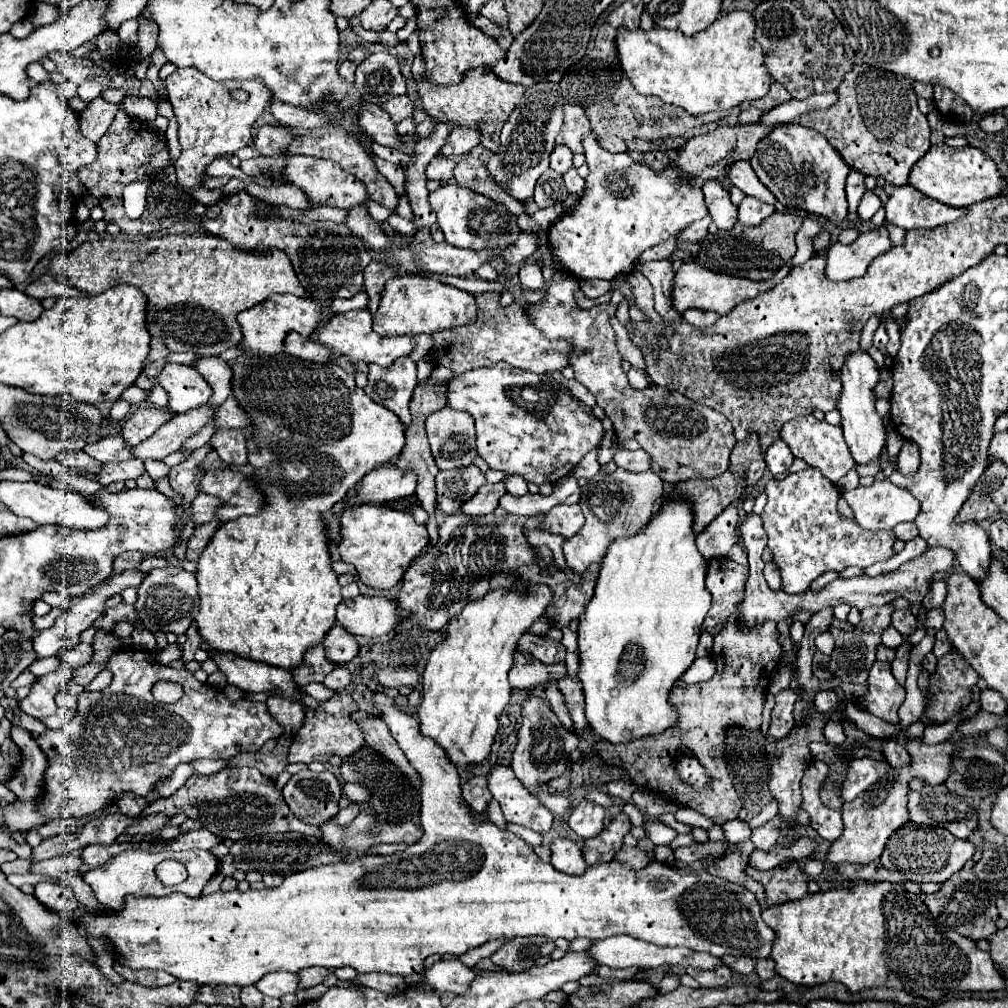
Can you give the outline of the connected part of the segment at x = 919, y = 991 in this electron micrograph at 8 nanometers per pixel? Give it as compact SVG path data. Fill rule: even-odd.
M858 883L854 887L838 887L838 889L830 889L830 891L820 891L814 895L806 895L798 901L788 901L776 907L768 907L762 911L762 919L768 927L772 927L776 931L776 941L774 941L774 949L772 949L772 959L776 959L776 973L796 985L820 985L820 983L828 983L828 981L838 981L844 983L852 993L858 993L866 987L892 987L892 989L904 989L916 997L924 997L930 999L934 1003L940 1003L942 997L946 997L948 993L954 991L998 991L1004 989L1004 979L1002 975L996 971L992 957L988 951L980 951L976 947L974 941L970 941L968 937L962 937L960 933L956 933L954 929L946 929L946 925L938 927L938 923L934 921L934 917L930 915L928 907L922 903L922 899L916 893L908 893L904 889L904 885L898 883Z

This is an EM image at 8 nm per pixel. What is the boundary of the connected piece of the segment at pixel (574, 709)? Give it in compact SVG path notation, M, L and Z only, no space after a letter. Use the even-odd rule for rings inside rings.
M564 677L562 681L558 681L558 689L564 695L564 703L568 707L572 721L574 721L574 733L582 735L582 731L588 727L588 723L584 717L584 697L582 697L580 679Z

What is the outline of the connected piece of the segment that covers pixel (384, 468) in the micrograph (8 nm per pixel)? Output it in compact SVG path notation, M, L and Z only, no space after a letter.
M388 461L386 465L378 465L376 469L372 469L362 479L356 497L346 499L346 507L358 503L384 503L384 501L410 497L414 495L416 489L414 483L416 483L414 471L402 471L392 461Z

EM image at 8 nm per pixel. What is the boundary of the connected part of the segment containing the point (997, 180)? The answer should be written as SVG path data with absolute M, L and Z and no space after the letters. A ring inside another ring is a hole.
M942 143L942 145L932 145L926 157L922 157L918 165L914 165L914 169L910 171L910 185L944 205L970 207L972 203L998 197L1006 187L1006 179L998 171L996 163L980 149L972 145L948 147Z

